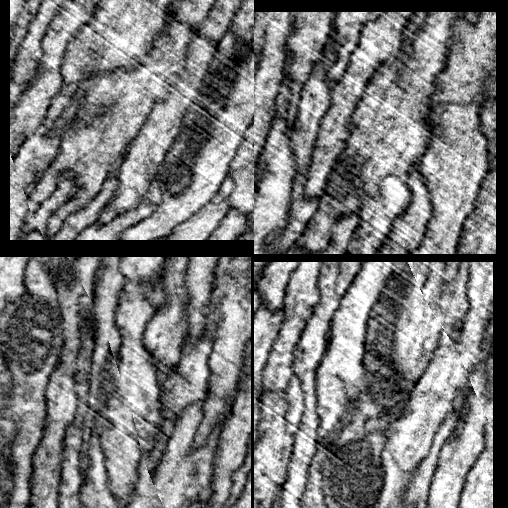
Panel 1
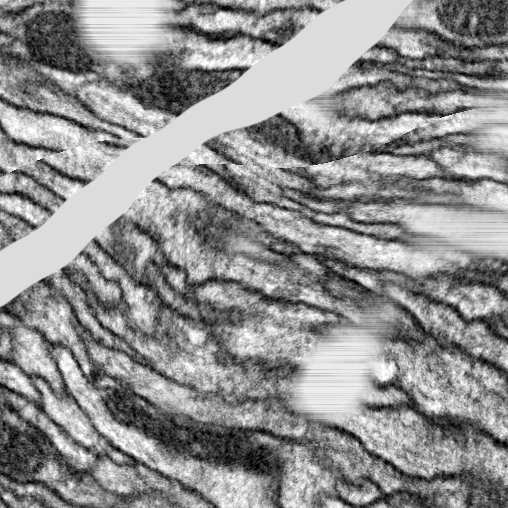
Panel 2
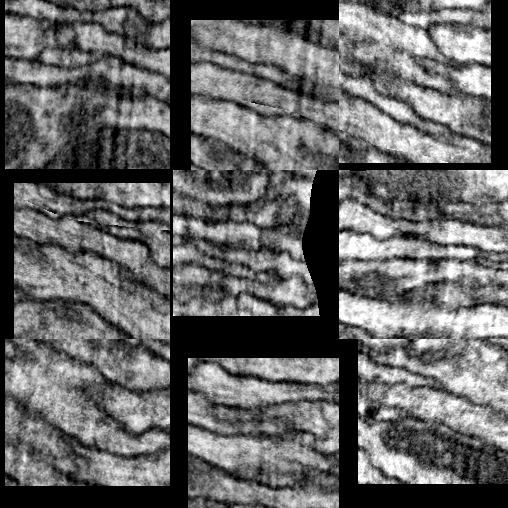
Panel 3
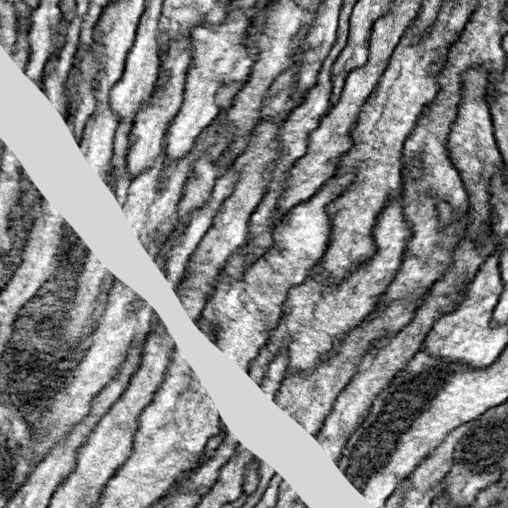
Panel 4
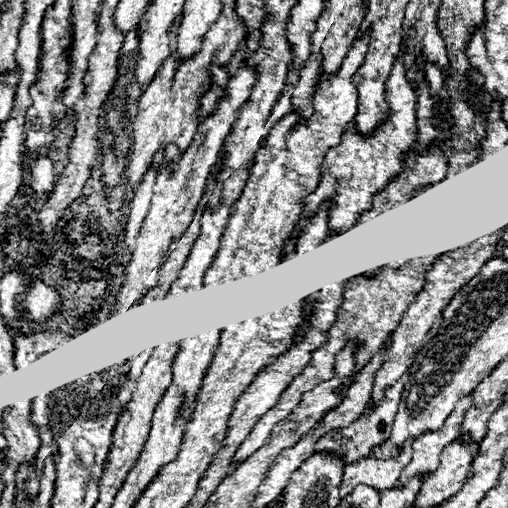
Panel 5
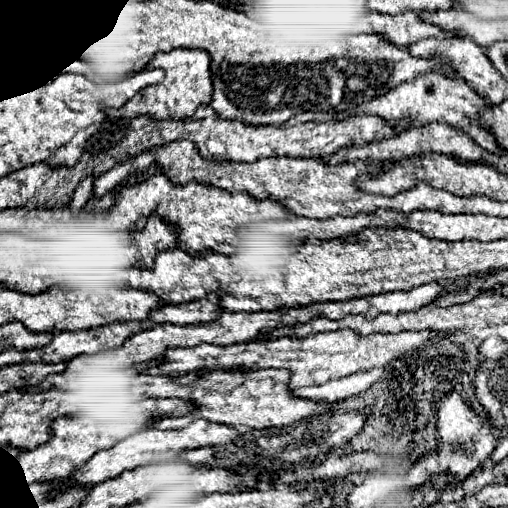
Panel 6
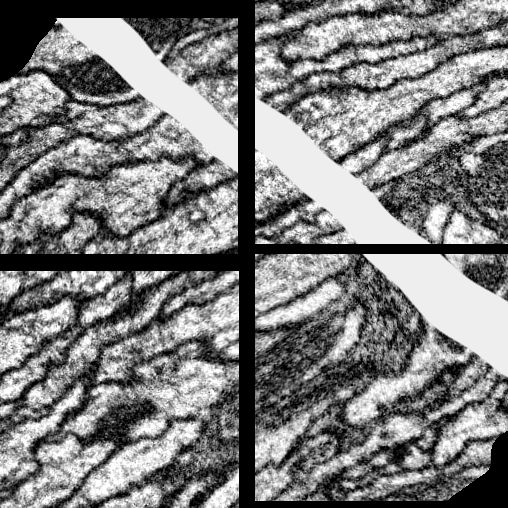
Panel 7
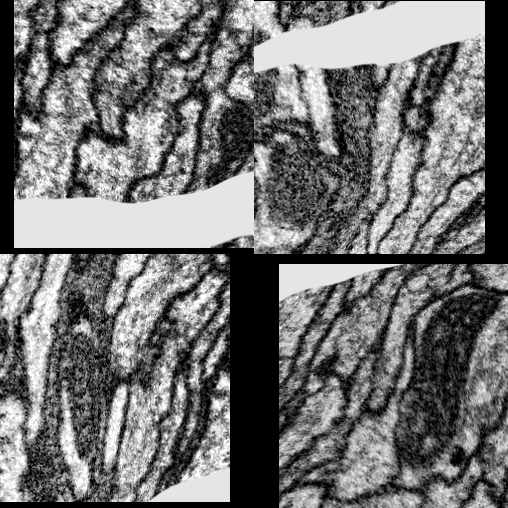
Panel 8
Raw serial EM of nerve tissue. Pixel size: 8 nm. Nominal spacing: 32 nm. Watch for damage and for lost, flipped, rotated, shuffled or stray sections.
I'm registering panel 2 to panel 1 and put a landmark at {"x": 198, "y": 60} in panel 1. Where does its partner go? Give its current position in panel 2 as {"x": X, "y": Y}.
{"x": 240, "y": 418}

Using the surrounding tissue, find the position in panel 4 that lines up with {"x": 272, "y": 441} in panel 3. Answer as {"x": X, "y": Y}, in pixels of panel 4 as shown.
{"x": 193, "y": 67}

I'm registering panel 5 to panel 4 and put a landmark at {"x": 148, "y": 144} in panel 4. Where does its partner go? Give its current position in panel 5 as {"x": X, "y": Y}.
{"x": 156, "y": 53}

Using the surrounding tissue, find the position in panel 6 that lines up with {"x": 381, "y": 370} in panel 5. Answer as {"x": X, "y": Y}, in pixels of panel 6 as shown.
{"x": 377, "y": 140}

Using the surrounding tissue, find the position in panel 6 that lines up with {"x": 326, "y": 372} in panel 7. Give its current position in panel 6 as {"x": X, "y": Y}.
{"x": 329, "y": 458}

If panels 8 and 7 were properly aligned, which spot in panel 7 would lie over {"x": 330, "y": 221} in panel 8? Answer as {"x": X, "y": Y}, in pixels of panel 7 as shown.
{"x": 499, "y": 133}

